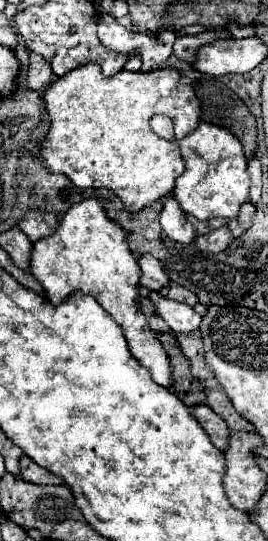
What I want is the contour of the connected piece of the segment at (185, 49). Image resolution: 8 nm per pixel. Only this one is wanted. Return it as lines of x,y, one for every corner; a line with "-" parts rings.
205,30
205,32
195,34
195,36
179,36
175,40
173,54
181,60
195,62
197,60
197,48
201,48
209,42
215,42
219,38
231,38
231,32
229,30

